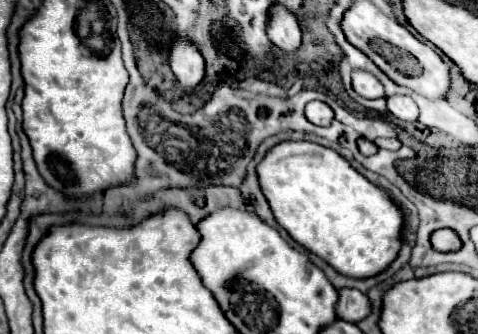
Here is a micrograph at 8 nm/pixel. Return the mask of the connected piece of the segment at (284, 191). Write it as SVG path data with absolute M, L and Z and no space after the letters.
M281 142L267 152L257 174L279 226L339 274L357 280L373 278L399 256L401 210L383 188L371 184L335 150L313 142Z

